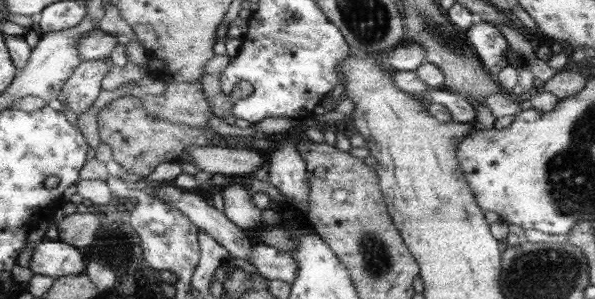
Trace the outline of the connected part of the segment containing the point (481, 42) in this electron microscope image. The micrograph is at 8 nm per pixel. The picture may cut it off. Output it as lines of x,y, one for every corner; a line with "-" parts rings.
477,21
465,32
469,45
476,49
480,55
480,61
484,63
485,69
493,76
499,73
503,67
507,67
507,41
497,31
497,27
489,22

